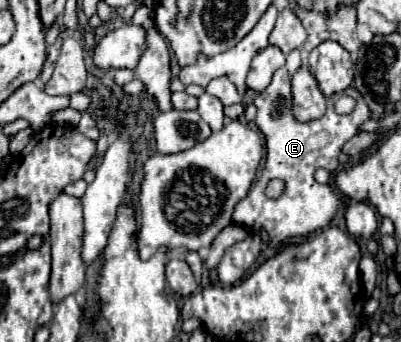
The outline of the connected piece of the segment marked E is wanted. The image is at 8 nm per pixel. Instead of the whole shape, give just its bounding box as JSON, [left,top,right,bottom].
[232,49,372,243]

